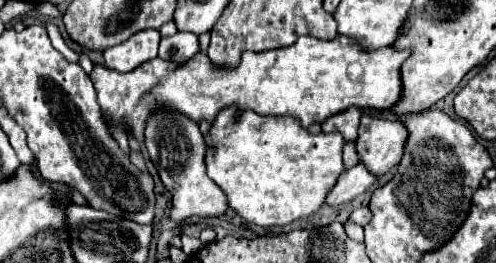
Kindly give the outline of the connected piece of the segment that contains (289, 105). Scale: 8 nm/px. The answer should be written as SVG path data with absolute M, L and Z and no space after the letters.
M337 35L329 41L299 37L285 49L243 53L237 69L217 69L205 53L197 53L183 65L157 57L129 73L117 73L103 65L93 65L91 81L109 133L113 135L113 129L121 129L143 143L149 117L157 111L165 111L165 107L179 111L195 123L203 119L213 123L221 109L235 105L241 111L251 109L259 115L291 115L297 117L303 127L323 123L329 115L349 107L385 111L399 99L399 67L407 57L409 51L395 51L391 47L363 51L355 45L355 39L345 35Z

